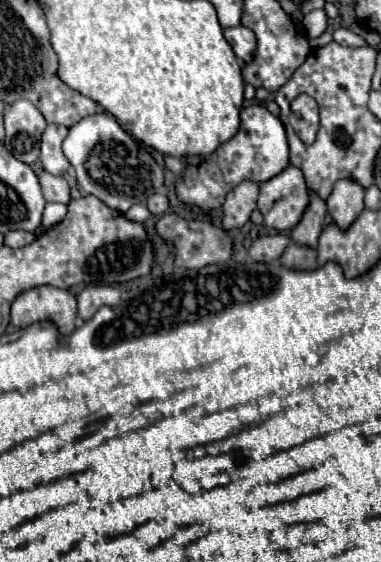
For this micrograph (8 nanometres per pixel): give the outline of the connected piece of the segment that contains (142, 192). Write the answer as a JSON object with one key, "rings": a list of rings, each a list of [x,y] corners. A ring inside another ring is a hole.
{"rings":[[[110,113],[90,115],[72,125],[64,139],[64,155],[76,169],[78,185],[122,213],[136,203],[146,203],[146,199],[164,185],[164,169],[154,161],[144,145],[136,143],[118,125]]]}

